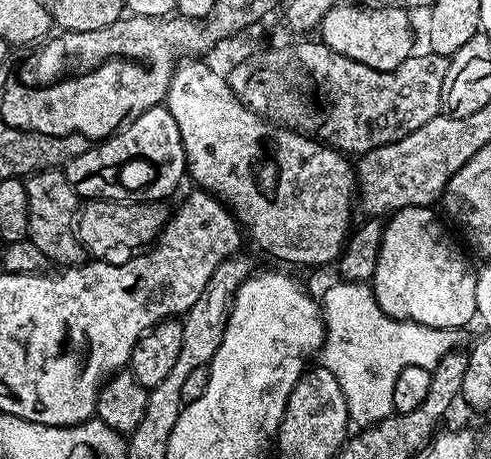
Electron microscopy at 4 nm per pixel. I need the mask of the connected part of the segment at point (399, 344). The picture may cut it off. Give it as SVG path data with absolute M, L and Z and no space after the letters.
M340 279L338 283L339 284L333 285L332 288L324 290L323 300L321 296L321 315L323 318L323 346L321 349L321 357L323 356L323 360L321 360L321 364L322 367L329 369L333 374L333 378L337 378L337 382L341 386L341 390L347 399L347 413L351 416L351 424L358 426L360 429L370 428L371 425L381 422L385 417L395 412L395 407L393 406L393 386L397 382L397 374L401 374L401 370L405 370L405 366L425 366L426 368L434 370L441 362L441 358L445 358L445 354L449 354L462 345L459 343L462 342L462 335L464 335L464 333L457 328L437 329L430 328L427 325L415 324L411 320L395 320L378 305L377 298L374 297L370 283L358 284L352 280L345 279Z

